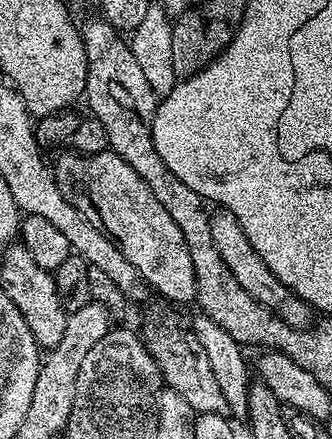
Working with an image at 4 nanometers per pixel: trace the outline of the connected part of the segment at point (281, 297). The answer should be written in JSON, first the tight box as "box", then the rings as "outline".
{"box":[208,207,314,326],"outline":[[[216,207],[209,214],[208,220],[210,221],[211,237],[218,249],[218,257],[222,257],[222,261],[226,261],[226,269],[230,269],[230,273],[234,273],[234,281],[238,281],[238,285],[242,285],[242,289],[246,289],[246,293],[250,293],[250,297],[254,297],[254,301],[266,305],[266,309],[270,309],[279,319],[286,321],[286,325],[309,326],[314,319],[313,308],[309,307],[306,301],[302,301],[302,297],[298,297],[290,289],[286,289],[286,285],[282,285],[282,281],[278,281],[278,277],[274,277],[274,273],[270,273],[270,269],[266,269],[266,261],[262,261],[262,257],[258,257],[254,245],[250,245],[250,240],[246,238],[246,232],[238,222],[238,217],[234,217],[234,213],[230,213],[230,209]]]}

